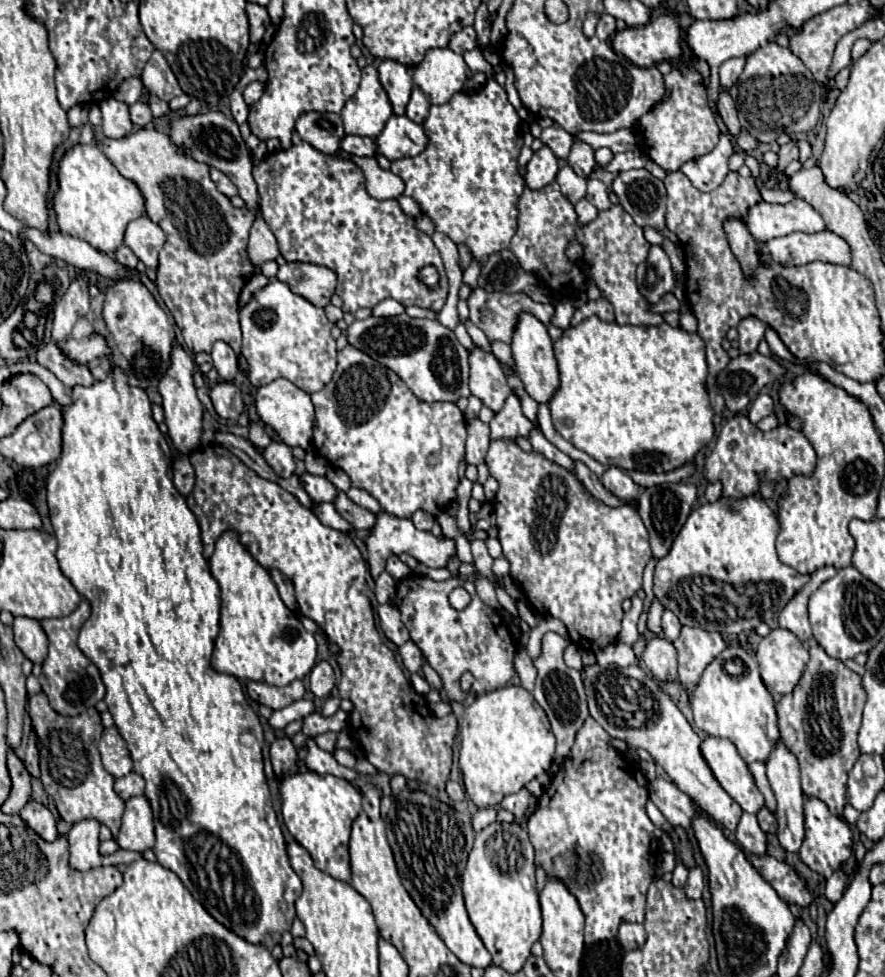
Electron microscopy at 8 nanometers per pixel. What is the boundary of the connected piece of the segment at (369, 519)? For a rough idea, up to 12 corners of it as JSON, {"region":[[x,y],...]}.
{"region":[[339,491],[333,505],[355,529],[375,527],[375,513]]}

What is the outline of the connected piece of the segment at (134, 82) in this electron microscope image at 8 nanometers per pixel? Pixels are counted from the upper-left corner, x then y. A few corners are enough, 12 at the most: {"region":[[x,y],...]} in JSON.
{"region":[[129,77],[119,85],[113,97],[133,105],[143,95],[139,77]]}

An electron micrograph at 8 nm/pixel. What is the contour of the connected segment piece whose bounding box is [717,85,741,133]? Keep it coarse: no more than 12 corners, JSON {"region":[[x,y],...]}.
{"region":[[719,85],[717,109],[731,133],[739,133],[735,103]]}

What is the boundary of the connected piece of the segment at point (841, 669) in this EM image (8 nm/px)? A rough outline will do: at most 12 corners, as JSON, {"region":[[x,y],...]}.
{"region":[[815,645],[775,703],[803,793],[837,817],[861,755],[861,675]]}

